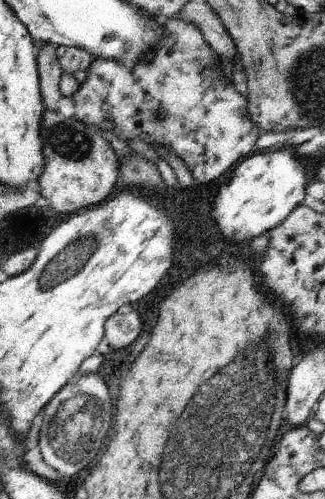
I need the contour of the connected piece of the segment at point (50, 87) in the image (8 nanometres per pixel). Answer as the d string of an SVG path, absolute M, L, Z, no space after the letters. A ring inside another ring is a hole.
M47 42L38 51L37 62L39 62L39 80L41 80L41 96L45 107L50 110L58 110L57 101L59 100L59 82L62 76L62 66L58 60L58 44Z

